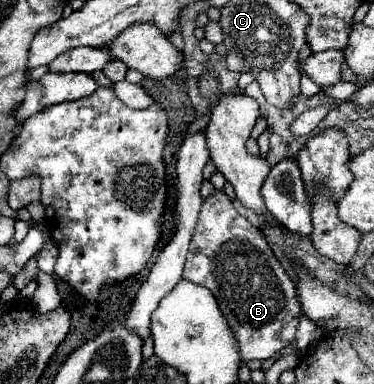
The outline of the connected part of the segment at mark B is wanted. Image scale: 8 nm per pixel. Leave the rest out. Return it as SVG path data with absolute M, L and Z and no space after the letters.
M226 193L204 199L184 267L184 279L208 287L224 313L242 361L268 359L296 335L300 317L294 281L272 253L262 231L242 217Z

